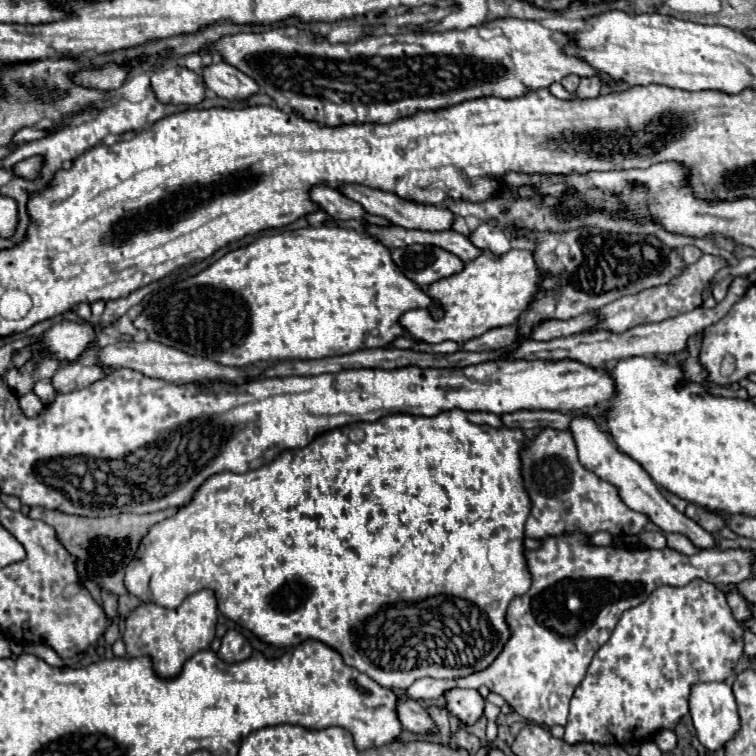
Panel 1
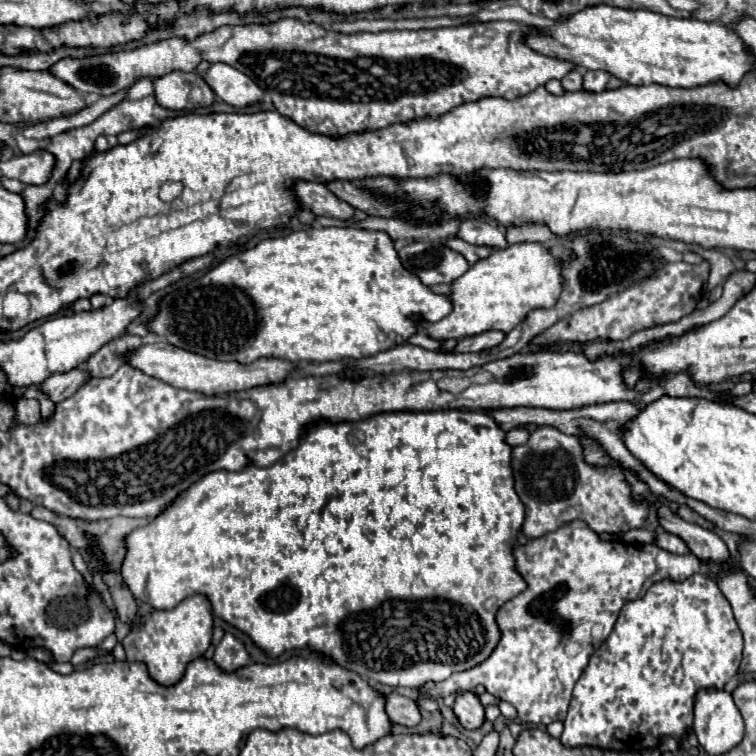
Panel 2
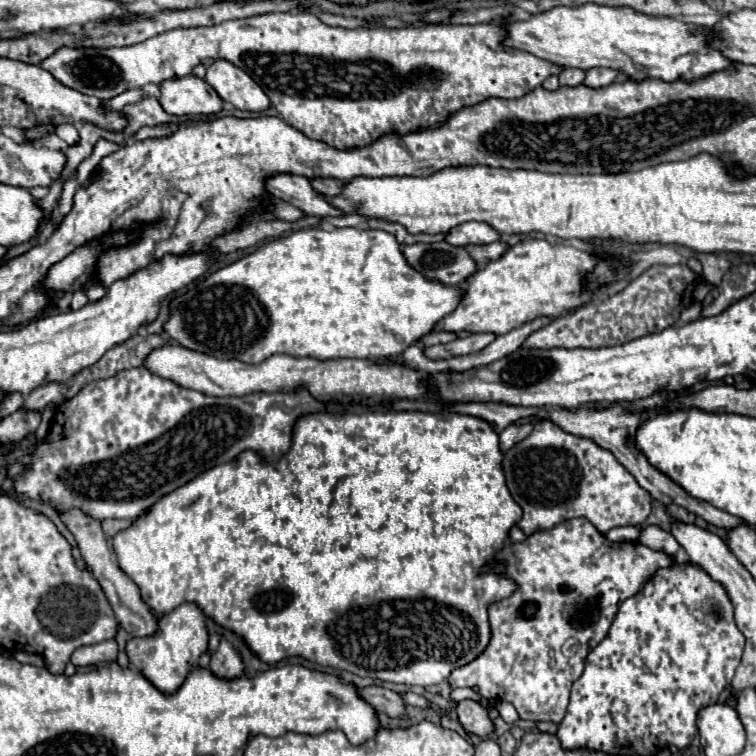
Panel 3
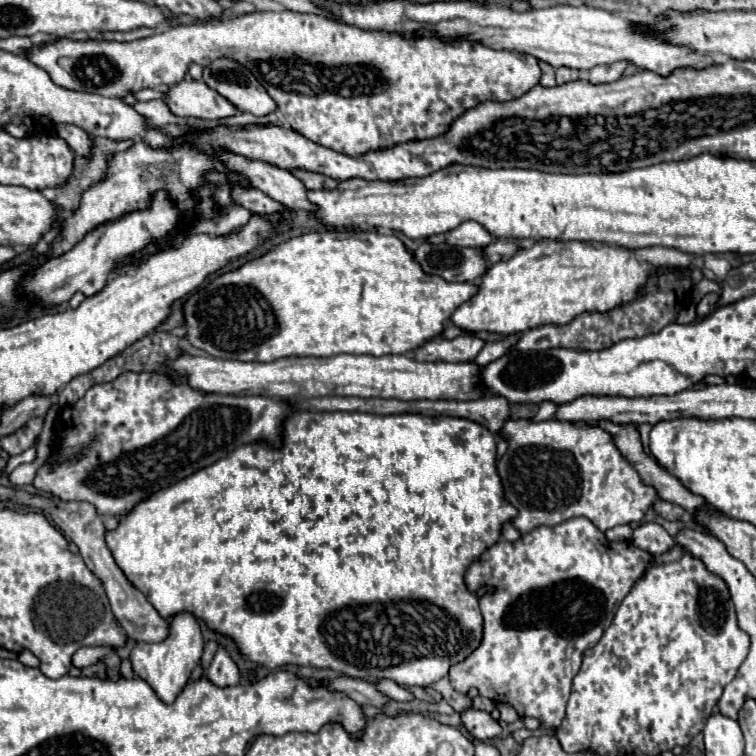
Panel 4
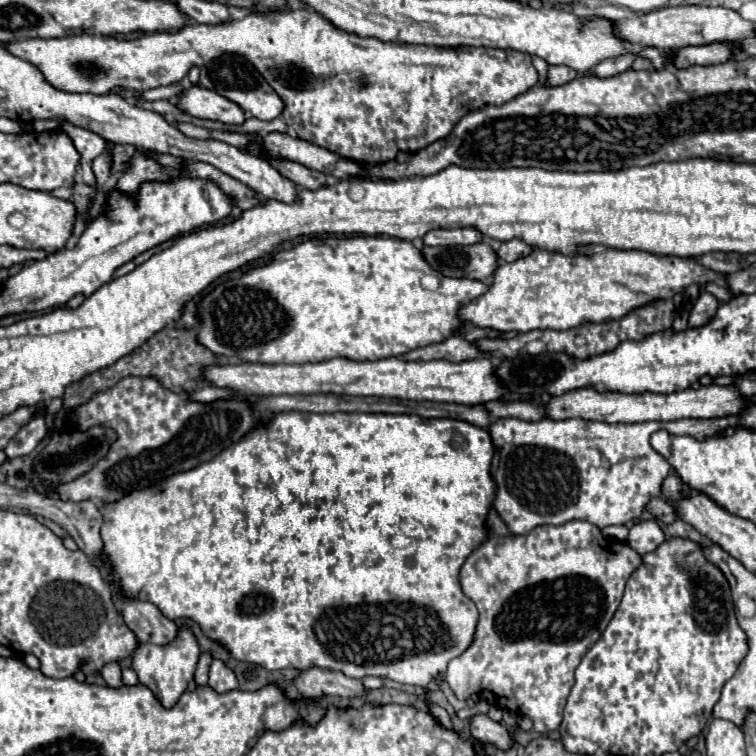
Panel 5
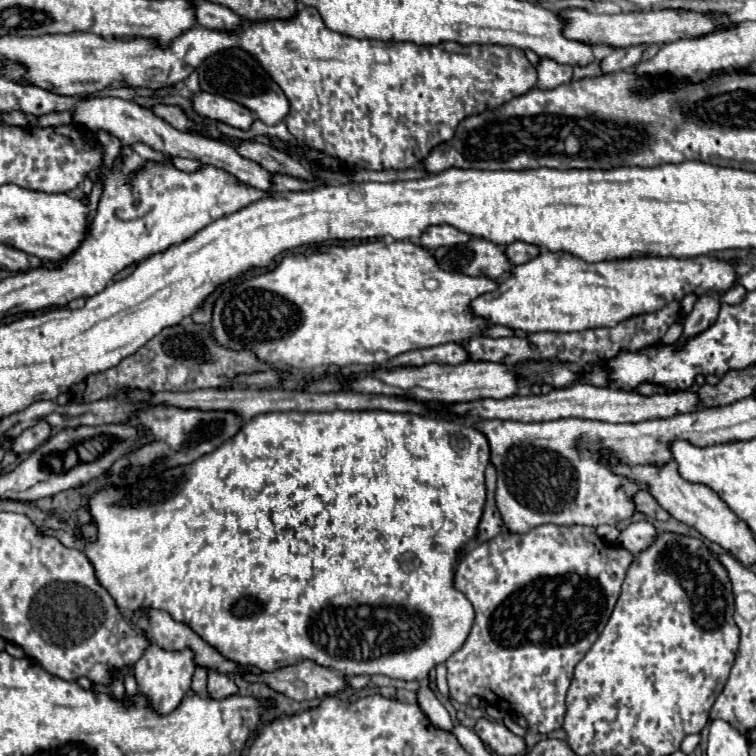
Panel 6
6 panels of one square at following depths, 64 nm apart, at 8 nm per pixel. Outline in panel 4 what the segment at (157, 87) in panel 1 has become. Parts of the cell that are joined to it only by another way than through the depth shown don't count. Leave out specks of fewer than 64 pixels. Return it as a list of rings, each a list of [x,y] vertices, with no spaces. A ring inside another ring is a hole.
[[[184,78],[180,84],[174,84],[166,90],[164,102],[176,116],[196,116],[206,120],[218,120],[236,114],[236,108],[212,90],[202,80]]]

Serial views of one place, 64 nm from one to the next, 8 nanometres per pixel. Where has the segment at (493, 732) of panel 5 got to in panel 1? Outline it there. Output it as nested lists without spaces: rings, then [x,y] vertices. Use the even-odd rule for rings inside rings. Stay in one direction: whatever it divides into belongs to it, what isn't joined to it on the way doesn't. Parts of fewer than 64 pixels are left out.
[[[450,688],[448,692],[444,692],[444,706],[464,724],[474,724],[484,712],[482,696],[478,694],[478,690],[470,688]]]

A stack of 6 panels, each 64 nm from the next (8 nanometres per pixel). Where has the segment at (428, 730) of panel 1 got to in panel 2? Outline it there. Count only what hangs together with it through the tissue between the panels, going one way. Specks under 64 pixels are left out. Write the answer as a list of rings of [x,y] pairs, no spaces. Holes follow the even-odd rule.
[[[388,694],[386,712],[392,722],[414,728],[420,722],[420,710],[418,704],[412,698],[404,698],[400,694]]]

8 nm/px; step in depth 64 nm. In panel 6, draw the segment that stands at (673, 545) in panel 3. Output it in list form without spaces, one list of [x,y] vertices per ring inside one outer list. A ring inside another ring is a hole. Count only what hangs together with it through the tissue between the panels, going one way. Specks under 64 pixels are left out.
[[[632,522],[628,528],[620,532],[616,544],[624,546],[634,556],[638,556],[640,552],[644,552],[644,548],[648,548],[648,544],[652,544],[652,540],[656,540],[656,536],[658,530],[650,522]]]

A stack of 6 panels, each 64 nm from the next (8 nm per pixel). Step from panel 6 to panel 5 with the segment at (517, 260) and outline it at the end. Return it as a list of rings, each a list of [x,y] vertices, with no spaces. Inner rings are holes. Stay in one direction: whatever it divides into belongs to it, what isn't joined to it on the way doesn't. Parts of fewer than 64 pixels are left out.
[[[508,240],[500,244],[500,248],[496,250],[496,256],[498,256],[498,262],[514,262],[516,258],[530,254],[530,250],[532,246],[524,244],[522,240]]]

